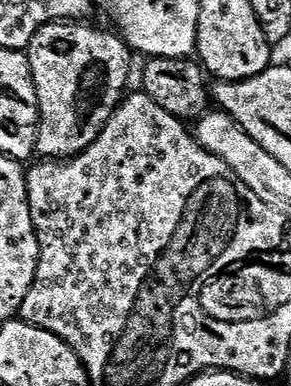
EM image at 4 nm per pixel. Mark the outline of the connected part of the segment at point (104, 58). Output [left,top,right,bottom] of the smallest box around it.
[25,22,132,158]

